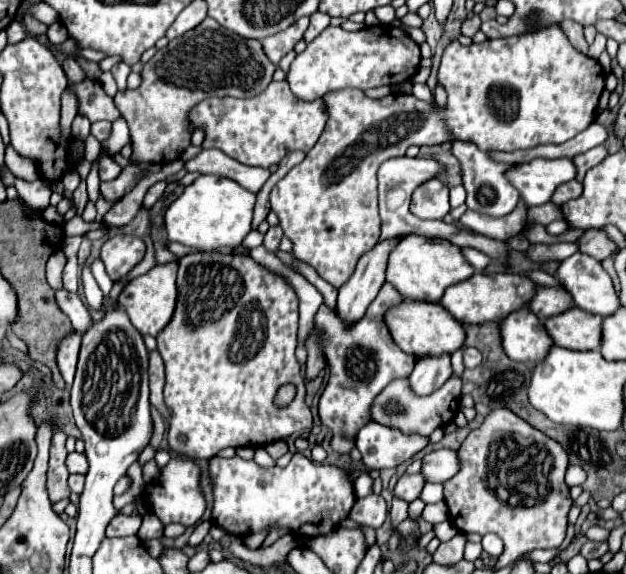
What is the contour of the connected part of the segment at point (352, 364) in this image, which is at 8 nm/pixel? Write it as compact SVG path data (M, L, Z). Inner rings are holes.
M384 283L374 303L368 307L366 315L354 323L350 329L342 325L336 311L328 309L326 305L320 305L314 327L320 333L320 343L330 367L330 379L328 385L320 397L320 421L324 427L332 431L332 449L338 453L350 453L354 447L356 433L362 425L370 421L370 405L374 397L396 377L408 377L414 369L416 359L398 349L394 345L392 335L388 333L384 325L384 313L402 301L402 295L390 285Z

